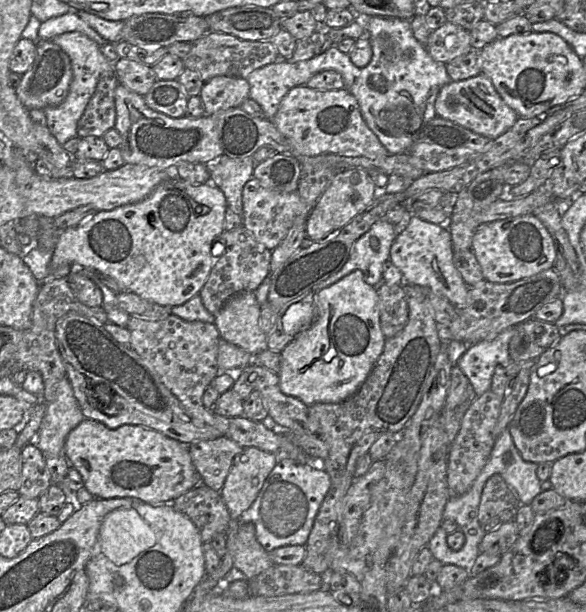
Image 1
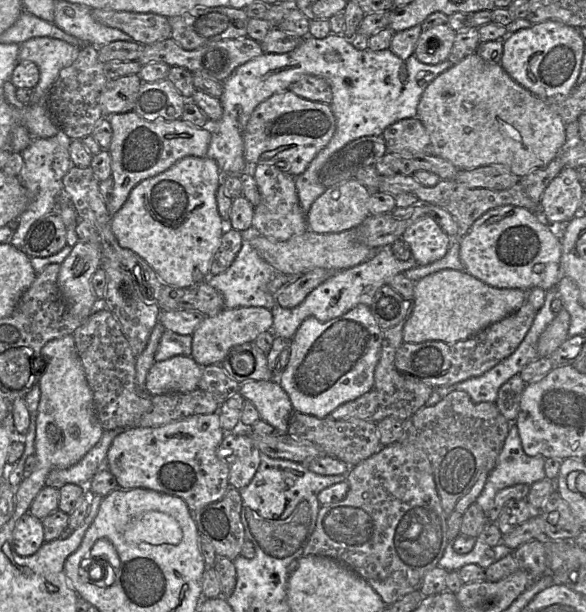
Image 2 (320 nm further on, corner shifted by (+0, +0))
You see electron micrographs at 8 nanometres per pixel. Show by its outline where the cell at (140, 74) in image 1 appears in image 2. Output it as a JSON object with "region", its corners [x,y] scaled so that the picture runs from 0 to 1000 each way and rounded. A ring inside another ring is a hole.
{"region":[[[234,121],[183,132],[172,154],[172,176],[181,191],[227,181],[242,137]]]}

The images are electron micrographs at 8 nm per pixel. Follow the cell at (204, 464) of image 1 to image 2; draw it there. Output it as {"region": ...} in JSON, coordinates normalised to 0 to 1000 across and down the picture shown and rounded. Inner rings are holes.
{"region":[[[386,706],[374,727],[375,734],[394,734],[394,745],[386,748],[391,758],[391,792],[403,799],[422,794],[433,779],[444,760],[444,737],[420,706]]]}

